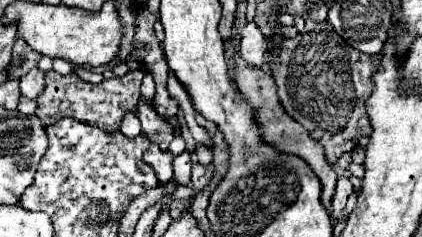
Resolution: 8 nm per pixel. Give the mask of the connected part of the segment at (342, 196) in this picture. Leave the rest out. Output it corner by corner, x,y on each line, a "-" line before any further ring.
346,176
338,178
338,186
336,186
336,194
332,200
332,216
338,218
338,214
344,210
348,196
352,194
352,182

